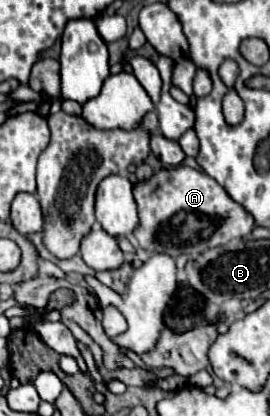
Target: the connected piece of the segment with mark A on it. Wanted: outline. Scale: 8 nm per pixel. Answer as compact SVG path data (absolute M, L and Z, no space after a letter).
M188 165L170 169L162 167L152 177L136 181L132 193L140 219L132 235L136 237L138 247L146 253L164 253L178 257L182 253L194 255L196 251L198 255L208 247L218 247L230 239L246 237L254 229L254 219L228 197L216 179Z

